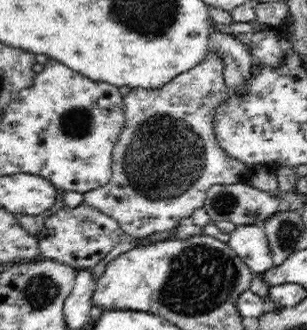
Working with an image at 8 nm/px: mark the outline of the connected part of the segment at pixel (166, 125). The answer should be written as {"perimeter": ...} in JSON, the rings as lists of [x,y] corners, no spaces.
{"perimeter":[[[209,51],[208,54],[206,54],[206,60],[204,60],[202,64],[198,64],[194,70],[188,70],[188,72],[184,72],[184,74],[174,77],[170,82],[161,86],[162,90],[131,90],[128,96],[124,96],[123,108],[125,109],[125,123],[118,133],[118,140],[114,142],[112,148],[112,177],[104,186],[82,193],[83,198],[81,204],[96,208],[96,210],[100,210],[101,213],[112,217],[118,222],[120,228],[128,238],[135,239],[154,234],[154,232],[173,230],[180,224],[182,219],[192,216],[194,210],[203,207],[207,196],[207,190],[211,186],[231,185],[243,182],[249,173],[248,168],[242,162],[239,162],[239,160],[228,157],[228,155],[220,149],[220,146],[218,146],[216,135],[214,135],[214,117],[212,117],[212,114],[214,114],[214,111],[217,110],[219,105],[222,105],[229,98],[231,93],[229,87],[226,86],[226,81],[223,77],[223,69],[224,64],[221,62],[221,59],[215,52]]]}

